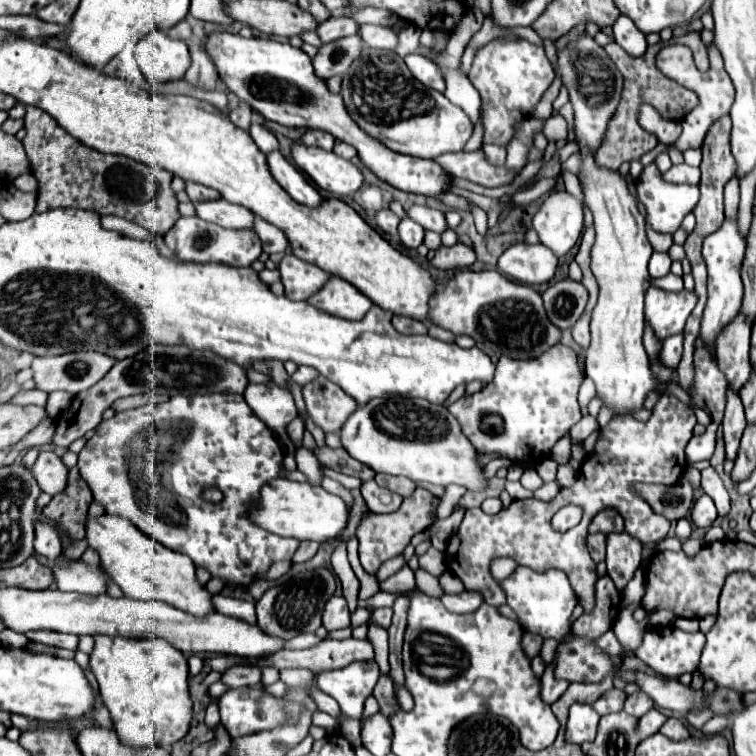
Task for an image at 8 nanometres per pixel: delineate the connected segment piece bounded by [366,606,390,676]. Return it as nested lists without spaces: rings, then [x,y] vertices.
[[[366,608],[370,612],[368,620],[368,638],[374,640],[374,652],[376,652],[376,662],[380,666],[380,672],[384,676],[390,676],[390,662],[388,662],[388,630],[372,622],[372,612],[374,608]]]

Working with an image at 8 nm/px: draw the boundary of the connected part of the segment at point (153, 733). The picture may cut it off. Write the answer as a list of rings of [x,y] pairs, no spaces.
[[[94,636],[96,646],[90,654],[90,668],[100,684],[100,696],[106,708],[110,710],[112,726],[122,740],[122,744],[130,748],[156,748],[156,746],[172,746],[182,740],[192,722],[192,698],[188,690],[188,662],[182,652],[178,652],[172,644],[162,638],[110,638],[110,636]]]

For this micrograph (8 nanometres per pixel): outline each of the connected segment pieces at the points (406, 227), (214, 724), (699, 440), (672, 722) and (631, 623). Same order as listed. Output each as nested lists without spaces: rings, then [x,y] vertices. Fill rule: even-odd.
[[[408,216],[400,222],[398,234],[400,234],[400,240],[402,240],[402,244],[406,248],[418,248],[422,244],[422,240],[424,240],[424,228],[418,222],[414,222],[412,218],[408,218]]]
[[[211,702],[206,708],[206,726],[210,730],[216,730],[220,726],[220,714],[218,704],[216,702]]]
[[[710,424],[702,436],[694,436],[688,442],[688,446],[686,446],[688,464],[700,462],[700,460],[710,460],[710,456],[714,454],[714,446],[716,446],[716,428],[718,428],[716,424]]]
[[[668,718],[666,724],[660,728],[660,732],[662,732],[664,736],[672,738],[672,740],[682,740],[682,738],[690,736],[686,724],[684,724],[682,720],[678,720],[678,718]]]
[[[628,606],[618,620],[614,622],[614,634],[618,638],[618,642],[624,646],[624,654],[622,656],[634,656],[634,648],[638,648],[638,644],[642,642],[642,632],[646,632],[651,626],[650,614],[647,612],[647,617],[642,622],[636,622],[632,618],[632,610],[636,606]],[[647,628],[647,629],[646,629]]]

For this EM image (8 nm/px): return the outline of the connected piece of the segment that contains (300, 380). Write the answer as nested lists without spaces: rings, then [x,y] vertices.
[[[298,366],[298,370],[292,374],[292,380],[294,380],[296,384],[304,386],[304,384],[308,384],[310,380],[314,380],[316,376],[318,376],[318,372],[316,372],[314,368],[310,368],[310,366]]]

